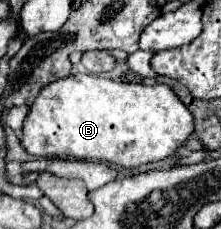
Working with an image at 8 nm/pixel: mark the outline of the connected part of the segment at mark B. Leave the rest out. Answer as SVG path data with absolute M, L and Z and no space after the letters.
M72 74L42 88L32 102L22 128L22 148L40 158L78 158L92 162L110 162L122 168L158 162L172 156L192 134L194 118L178 96L166 84L128 84L94 74Z

